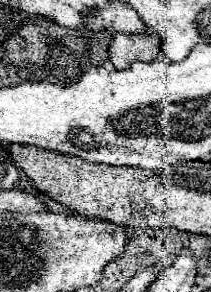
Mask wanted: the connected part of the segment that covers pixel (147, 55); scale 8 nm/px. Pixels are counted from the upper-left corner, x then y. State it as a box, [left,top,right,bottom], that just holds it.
[108,30,160,70]

